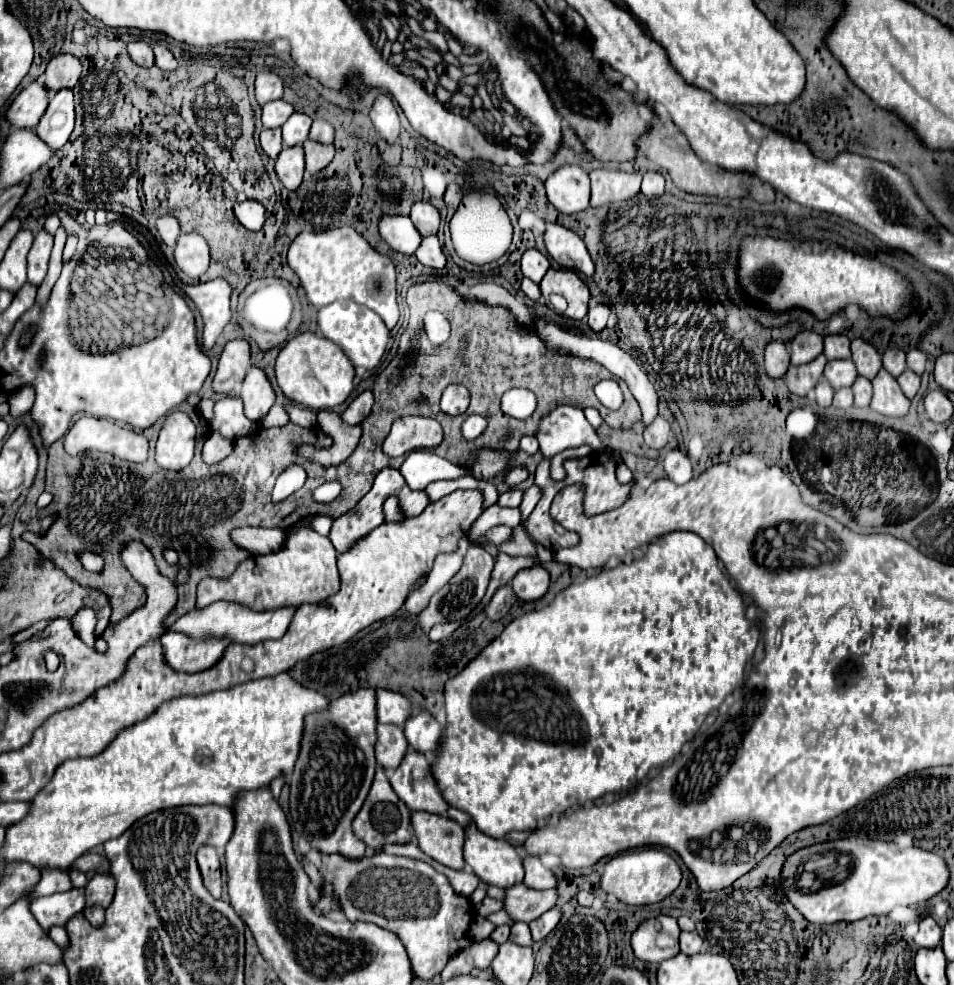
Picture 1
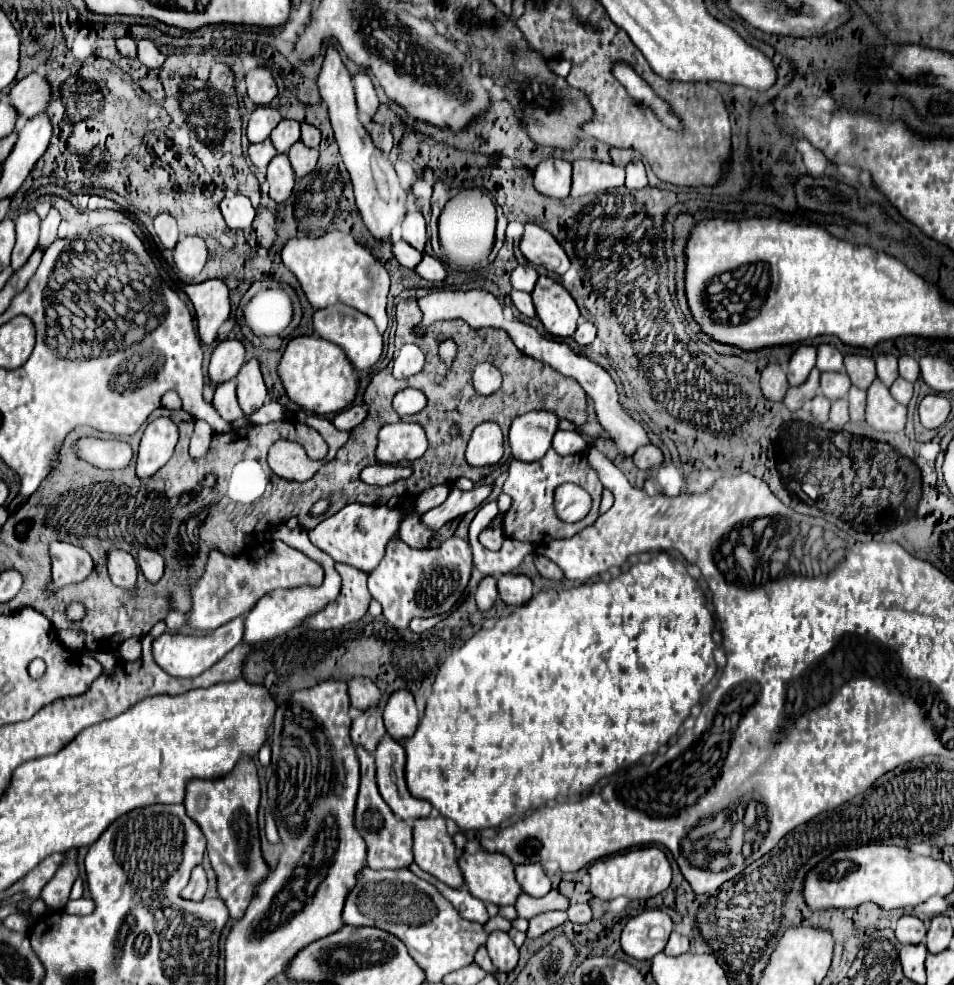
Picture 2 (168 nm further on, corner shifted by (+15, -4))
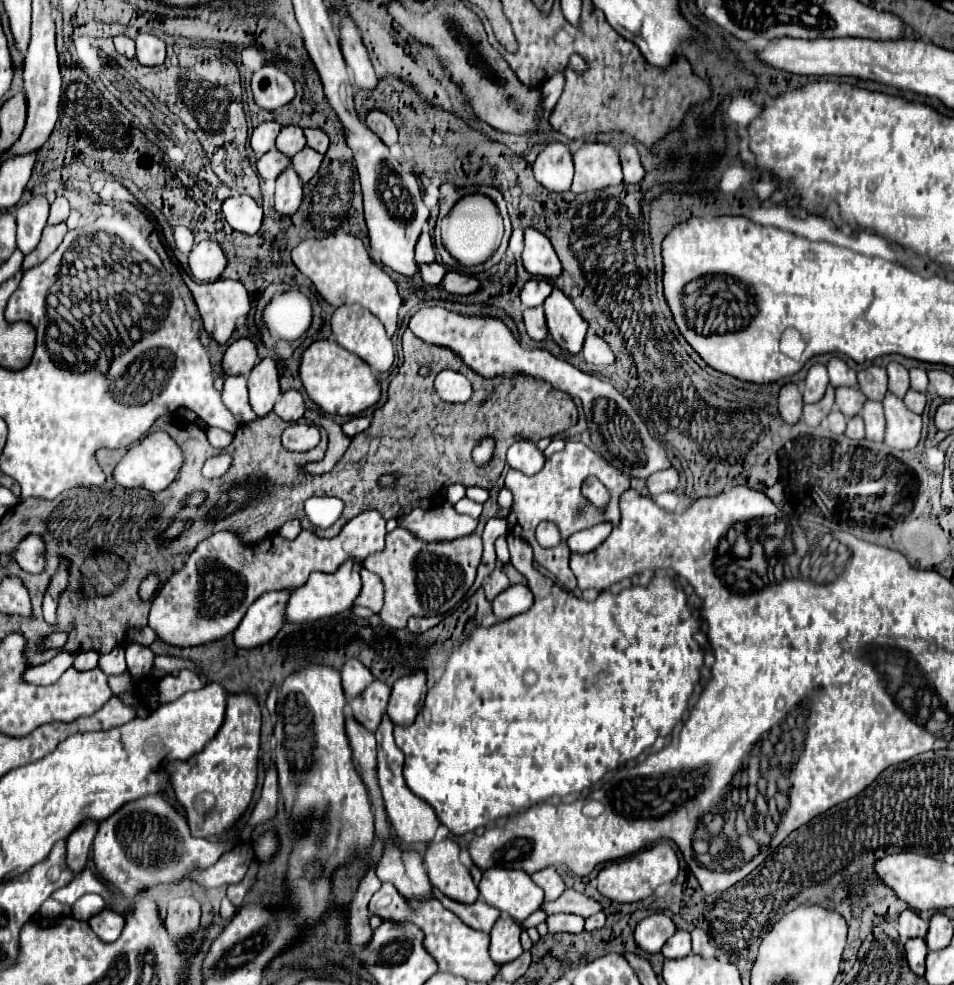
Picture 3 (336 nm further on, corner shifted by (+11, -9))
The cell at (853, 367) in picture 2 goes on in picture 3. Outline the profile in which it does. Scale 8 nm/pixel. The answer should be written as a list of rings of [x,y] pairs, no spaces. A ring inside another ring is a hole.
[[[866,367],[858,373],[858,385],[860,391],[872,399],[872,401],[882,401],[886,391],[888,391],[888,375],[884,367]]]

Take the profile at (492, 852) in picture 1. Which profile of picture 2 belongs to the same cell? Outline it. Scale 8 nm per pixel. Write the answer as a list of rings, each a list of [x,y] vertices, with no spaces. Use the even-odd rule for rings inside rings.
[[[458,852],[458,866],[464,874],[468,892],[482,902],[492,902],[496,906],[506,906],[516,902],[520,886],[514,878],[514,864],[498,852]]]

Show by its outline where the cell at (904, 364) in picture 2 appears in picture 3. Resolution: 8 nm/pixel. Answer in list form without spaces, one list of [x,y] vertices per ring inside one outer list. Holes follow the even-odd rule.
[[[910,369],[910,379],[912,379],[912,389],[924,393],[928,387],[928,375],[924,369]]]

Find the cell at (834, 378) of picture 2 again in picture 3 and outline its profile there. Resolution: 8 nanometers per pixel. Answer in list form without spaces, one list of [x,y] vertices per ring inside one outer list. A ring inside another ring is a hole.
[[[840,387],[840,389],[836,389],[836,407],[846,417],[860,415],[860,411],[864,407],[864,401],[866,401],[866,395],[858,387]]]

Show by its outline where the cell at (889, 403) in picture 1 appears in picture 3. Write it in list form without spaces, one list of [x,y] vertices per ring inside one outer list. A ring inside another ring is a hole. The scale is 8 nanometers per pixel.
[[[888,391],[884,399],[886,413],[886,439],[884,443],[894,449],[914,449],[922,433],[922,417],[912,413],[904,401]]]

